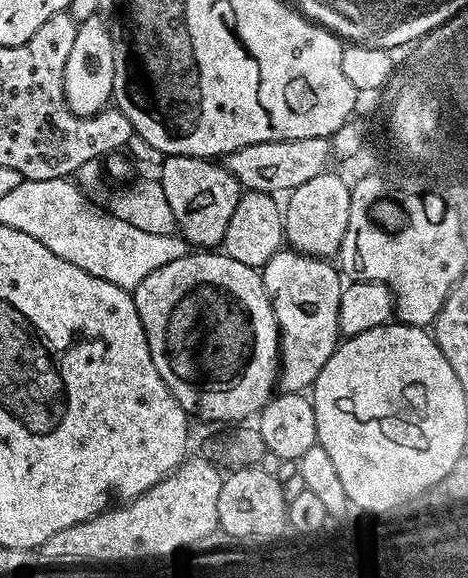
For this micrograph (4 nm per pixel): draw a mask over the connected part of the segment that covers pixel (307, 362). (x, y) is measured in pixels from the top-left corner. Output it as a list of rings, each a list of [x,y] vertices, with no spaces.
[[[282,249],[274,253],[274,257],[270,257],[270,261],[266,261],[262,268],[264,288],[272,302],[280,330],[278,387],[283,394],[299,395],[307,392],[341,342],[338,301],[342,275],[330,264],[328,259],[317,259],[314,255]]]

